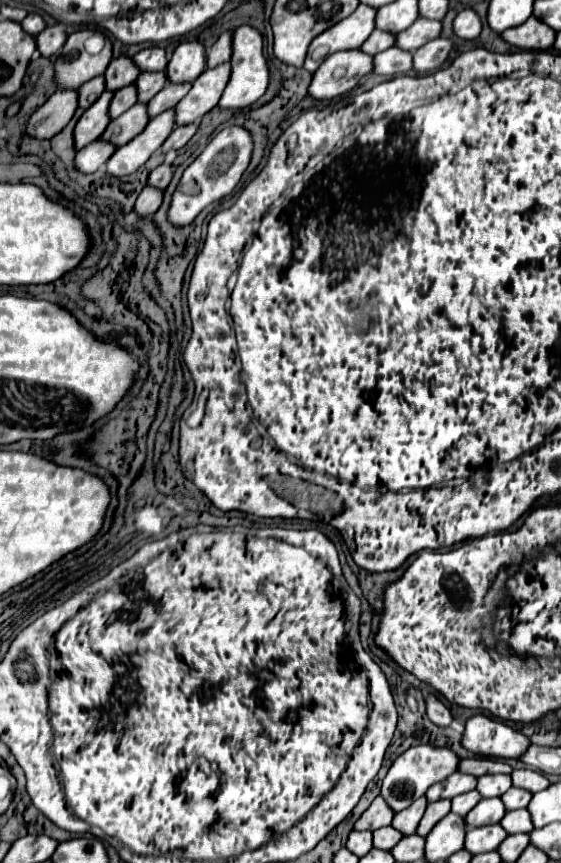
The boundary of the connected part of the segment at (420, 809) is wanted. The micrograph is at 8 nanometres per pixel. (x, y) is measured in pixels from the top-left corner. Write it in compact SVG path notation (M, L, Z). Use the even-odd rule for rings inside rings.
M426 797L416 799L410 807L406 807L404 811L400 811L400 813L394 815L394 819L392 819L392 827L398 829L398 831L402 831L404 835L412 835L412 833L416 833L416 827L418 827L418 823L420 823L424 811L426 811L426 805L428 805Z

